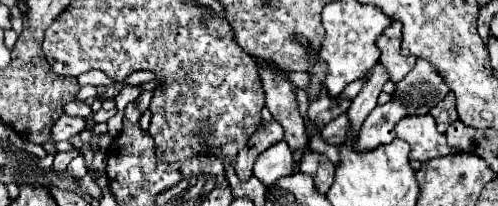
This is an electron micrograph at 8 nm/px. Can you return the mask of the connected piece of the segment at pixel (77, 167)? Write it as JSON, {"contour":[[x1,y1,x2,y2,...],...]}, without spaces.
{"contour":[[80,152,80,154,78,154,78,156,68,164,68,174,74,176,74,178,82,178,86,172,88,172,88,166,86,166,84,154]]}

